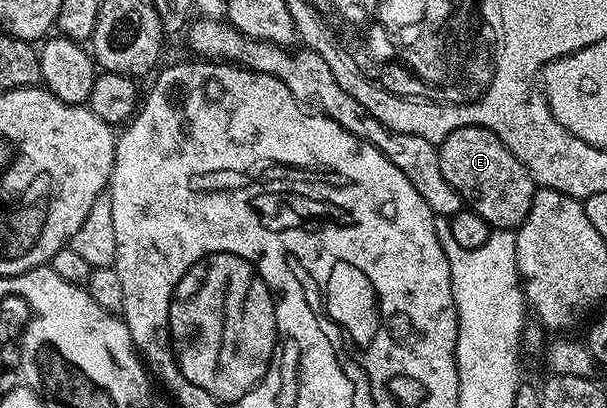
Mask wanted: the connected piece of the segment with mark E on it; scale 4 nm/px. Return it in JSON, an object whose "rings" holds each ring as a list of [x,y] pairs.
{"rings":[[[484,127],[453,129],[438,148],[441,174],[470,210],[480,215],[492,229],[519,227],[530,211],[537,185],[518,154],[509,150],[497,133]]]}

